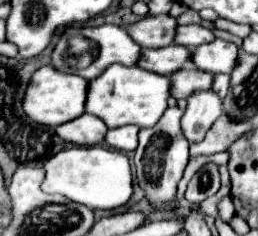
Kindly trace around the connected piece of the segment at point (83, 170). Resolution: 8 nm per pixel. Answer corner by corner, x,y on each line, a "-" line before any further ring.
70,147
52,155
46,165
46,179
42,189
46,193
58,193
70,201
88,205
90,209
116,209
128,203
132,197
132,173
130,161
122,151
110,147

